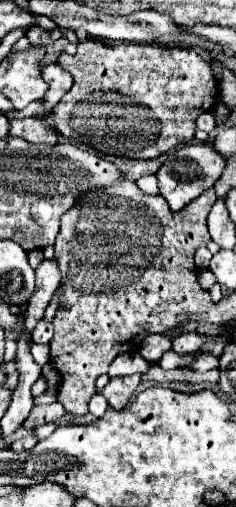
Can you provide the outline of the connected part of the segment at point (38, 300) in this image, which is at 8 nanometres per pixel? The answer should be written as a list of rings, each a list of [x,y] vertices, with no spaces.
[[[43,261],[35,271],[35,293],[31,295],[29,307],[25,311],[25,331],[33,333],[35,325],[41,321],[45,307],[49,305],[53,293],[61,283],[61,275],[55,261]]]

